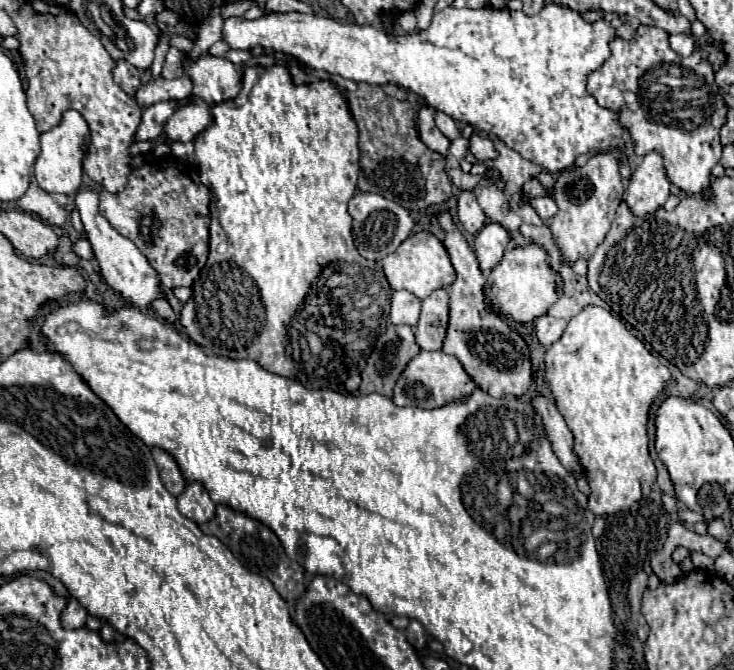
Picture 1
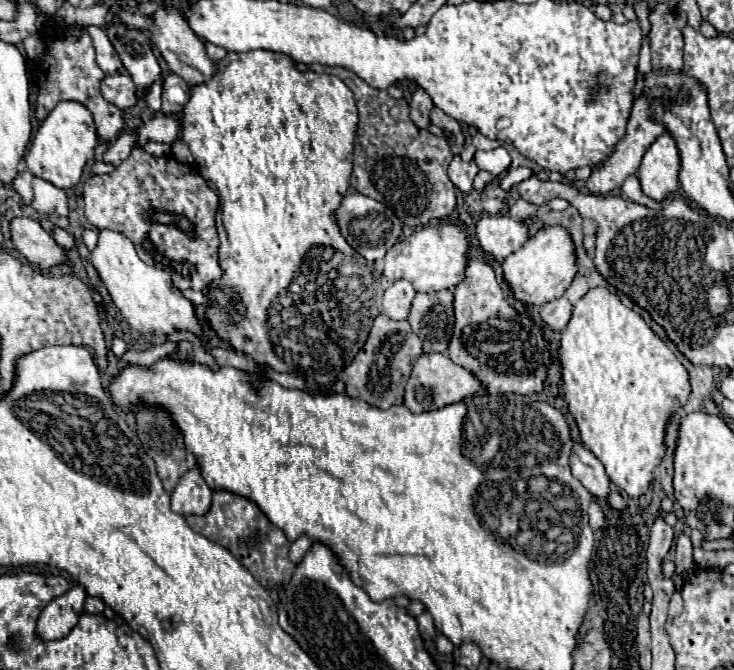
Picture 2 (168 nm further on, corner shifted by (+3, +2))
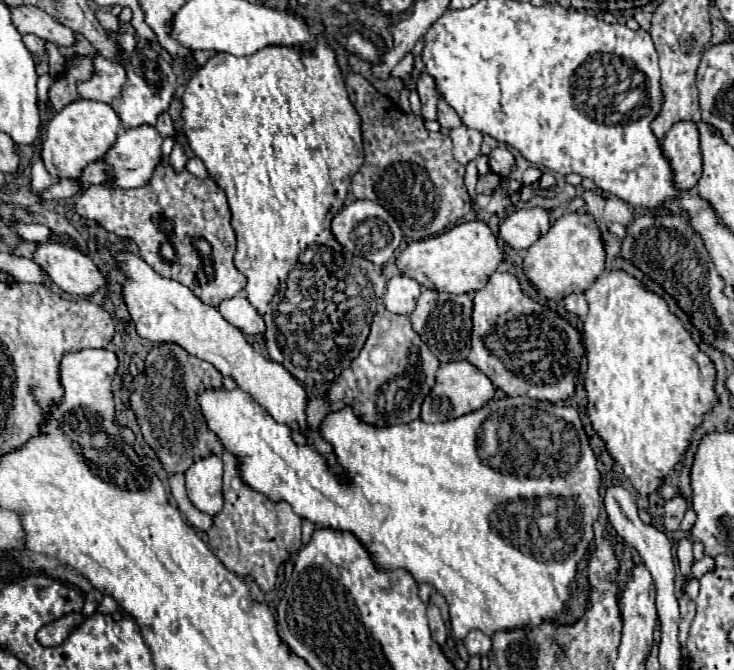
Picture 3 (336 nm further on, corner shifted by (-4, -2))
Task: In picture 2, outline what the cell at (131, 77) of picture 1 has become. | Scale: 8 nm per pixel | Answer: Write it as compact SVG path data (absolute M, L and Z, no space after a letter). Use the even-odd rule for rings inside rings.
M86 26L86 30L90 32L90 36L94 40L96 64L102 68L102 72L106 76L112 76L114 72L120 72L122 70L122 60L118 60L118 54L114 52L114 46L110 44L110 40L106 40L106 34L96 26Z

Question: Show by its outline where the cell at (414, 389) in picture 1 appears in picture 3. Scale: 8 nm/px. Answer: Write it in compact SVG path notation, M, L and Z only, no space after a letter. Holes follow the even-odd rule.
M463 360L463 362L443 364L437 372L437 384L433 386L431 394L423 402L421 420L425 420L425 422L447 422L447 420L459 418L463 414L469 414L469 412L483 408L487 402L491 402L493 394L495 394L493 382L481 370L477 370L471 362Z

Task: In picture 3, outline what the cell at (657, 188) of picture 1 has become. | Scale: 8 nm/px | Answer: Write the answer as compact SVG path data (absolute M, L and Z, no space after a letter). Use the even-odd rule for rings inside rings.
M691 120L673 124L663 138L663 152L671 162L675 186L679 190L695 188L703 172L697 124Z

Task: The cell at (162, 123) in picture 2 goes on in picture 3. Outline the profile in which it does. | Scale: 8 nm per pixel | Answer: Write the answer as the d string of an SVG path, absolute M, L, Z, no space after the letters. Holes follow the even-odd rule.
M149 126L131 128L131 130L125 130L123 134L119 134L115 144L103 156L103 160L111 168L111 176L107 178L105 184L119 188L119 190L145 186L151 180L157 164L161 162L161 142L163 142L163 136L155 128L149 128Z

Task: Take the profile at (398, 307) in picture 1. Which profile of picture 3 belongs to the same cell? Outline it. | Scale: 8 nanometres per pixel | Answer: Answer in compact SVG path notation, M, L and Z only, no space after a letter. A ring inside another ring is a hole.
M397 274L387 282L387 290L383 294L385 308L397 314L409 316L417 304L417 296L421 292L421 284L405 274Z

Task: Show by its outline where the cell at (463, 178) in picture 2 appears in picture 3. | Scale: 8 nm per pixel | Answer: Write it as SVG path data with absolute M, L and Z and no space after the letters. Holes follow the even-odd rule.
M459 126L459 128L453 128L449 132L449 136L453 140L453 156L459 164L465 166L467 162L471 162L473 158L479 156L479 148L483 142L483 134L479 130Z

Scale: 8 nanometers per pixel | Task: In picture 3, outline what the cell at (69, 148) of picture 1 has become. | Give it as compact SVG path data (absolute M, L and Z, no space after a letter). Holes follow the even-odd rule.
M75 100L67 104L61 112L57 112L49 126L47 136L43 140L43 162L49 170L49 174L59 178L77 178L81 176L81 170L85 164L99 160L115 142L117 132L121 128L121 120L113 106L97 100Z

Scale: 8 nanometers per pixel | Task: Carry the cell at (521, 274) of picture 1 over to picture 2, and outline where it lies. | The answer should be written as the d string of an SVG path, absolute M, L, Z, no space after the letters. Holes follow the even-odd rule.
M550 226L538 230L504 260L502 274L514 298L528 306L542 306L546 302L560 298L576 276L576 258L570 234L562 226Z

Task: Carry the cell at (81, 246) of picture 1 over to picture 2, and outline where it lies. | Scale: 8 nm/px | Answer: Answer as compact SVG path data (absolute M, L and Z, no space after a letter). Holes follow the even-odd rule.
M56 228L56 230L54 230L54 238L56 238L56 242L58 242L64 250L76 248L76 240L74 240L66 230L62 230L62 228Z

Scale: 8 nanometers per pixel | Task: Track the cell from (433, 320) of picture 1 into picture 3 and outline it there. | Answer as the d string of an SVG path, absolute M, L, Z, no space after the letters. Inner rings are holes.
M423 288L417 306L409 314L409 318L413 330L429 346L429 350L445 364L445 362L467 360L471 350L471 328L473 328L471 312L473 312L473 300L469 294L447 294Z

